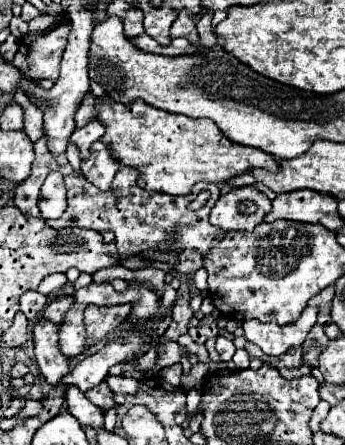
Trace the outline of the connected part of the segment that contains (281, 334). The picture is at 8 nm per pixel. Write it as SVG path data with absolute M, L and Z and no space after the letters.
M306 307L296 323L290 323L284 327L274 325L274 323L262 323L262 321L246 321L242 323L244 337L250 343L258 345L266 355L278 357L286 353L290 347L302 345L308 331L316 323L316 313L318 309Z

